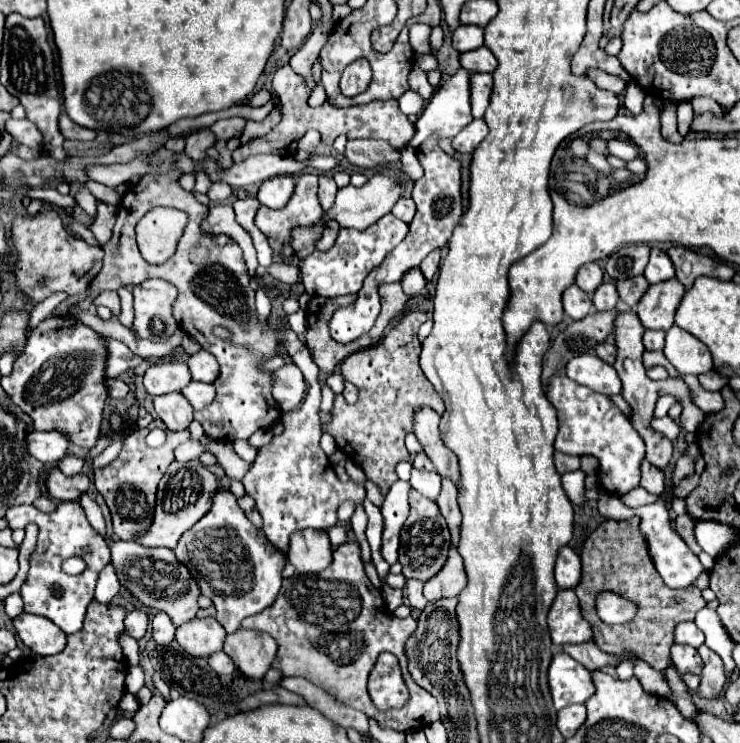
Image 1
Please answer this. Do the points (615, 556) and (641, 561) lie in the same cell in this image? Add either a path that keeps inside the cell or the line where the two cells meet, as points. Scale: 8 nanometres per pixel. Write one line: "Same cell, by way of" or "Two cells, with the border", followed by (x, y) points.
Same cell, by way of (628, 558)

